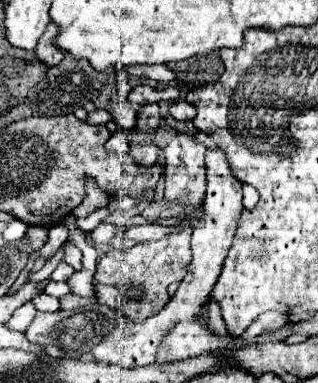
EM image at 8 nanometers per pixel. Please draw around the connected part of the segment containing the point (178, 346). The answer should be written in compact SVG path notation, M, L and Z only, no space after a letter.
M177 323L177 327L165 337L161 349L157 351L157 363L183 361L185 357L197 357L215 349L235 349L241 339L219 339L211 329L195 323Z

